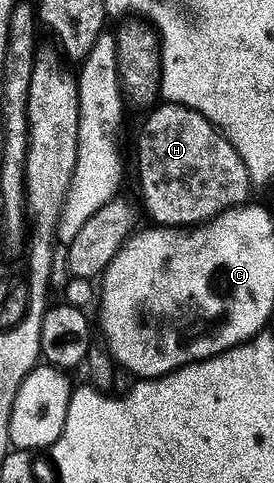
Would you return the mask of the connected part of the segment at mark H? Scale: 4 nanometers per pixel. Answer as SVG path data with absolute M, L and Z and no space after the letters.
M170 104L156 105L148 114L151 115L148 116L147 123L144 124L143 131L139 134L139 186L143 189L142 209L145 211L146 217L148 214L155 221L152 223L156 227L190 228L202 226L203 223L212 222L215 218L220 218L225 212L236 210L237 207L248 205L252 201L253 183L241 156L237 156L237 148L233 148L233 144L229 144L227 137L204 114L200 114L198 110L190 110L188 106L173 106Z

